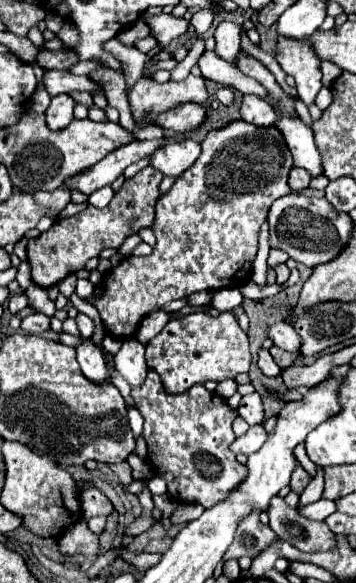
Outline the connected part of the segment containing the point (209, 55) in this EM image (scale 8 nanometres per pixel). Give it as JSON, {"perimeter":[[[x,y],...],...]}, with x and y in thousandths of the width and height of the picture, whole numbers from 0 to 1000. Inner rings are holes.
{"perimeter":[[[579,86],[562,96],[562,120],[573,134],[601,137],[607,144],[624,148],[652,148],[663,154],[674,154],[680,161],[730,161],[742,168],[753,168],[747,154],[708,134],[697,134],[691,127],[680,127],[663,113],[652,113],[646,106],[624,103],[618,96],[607,96],[596,86]]]}

